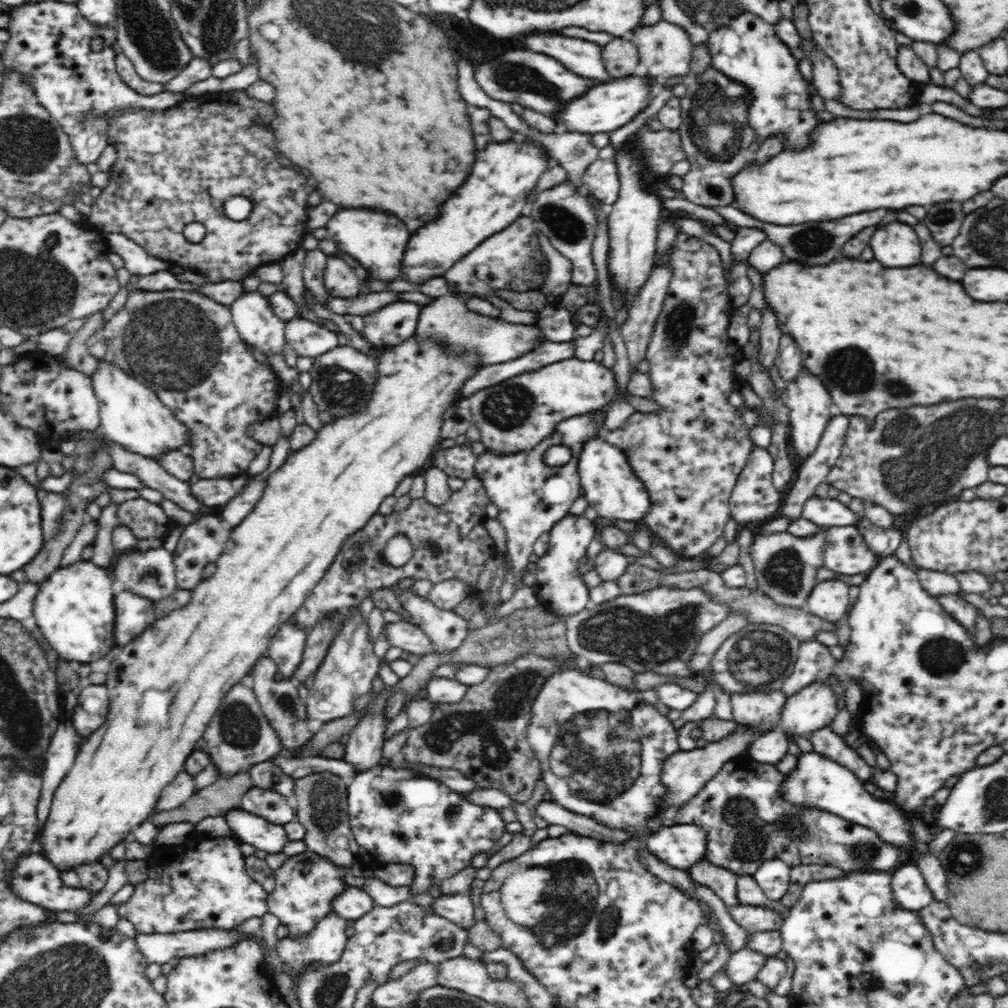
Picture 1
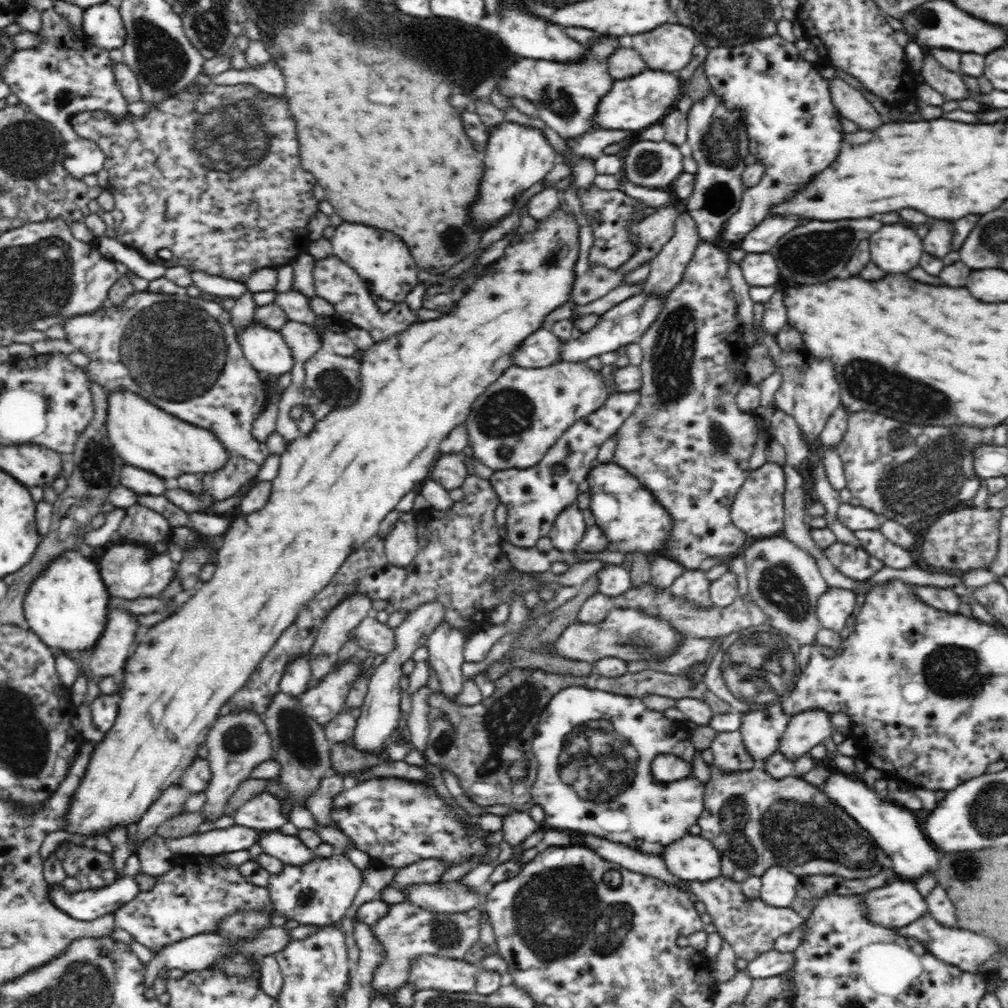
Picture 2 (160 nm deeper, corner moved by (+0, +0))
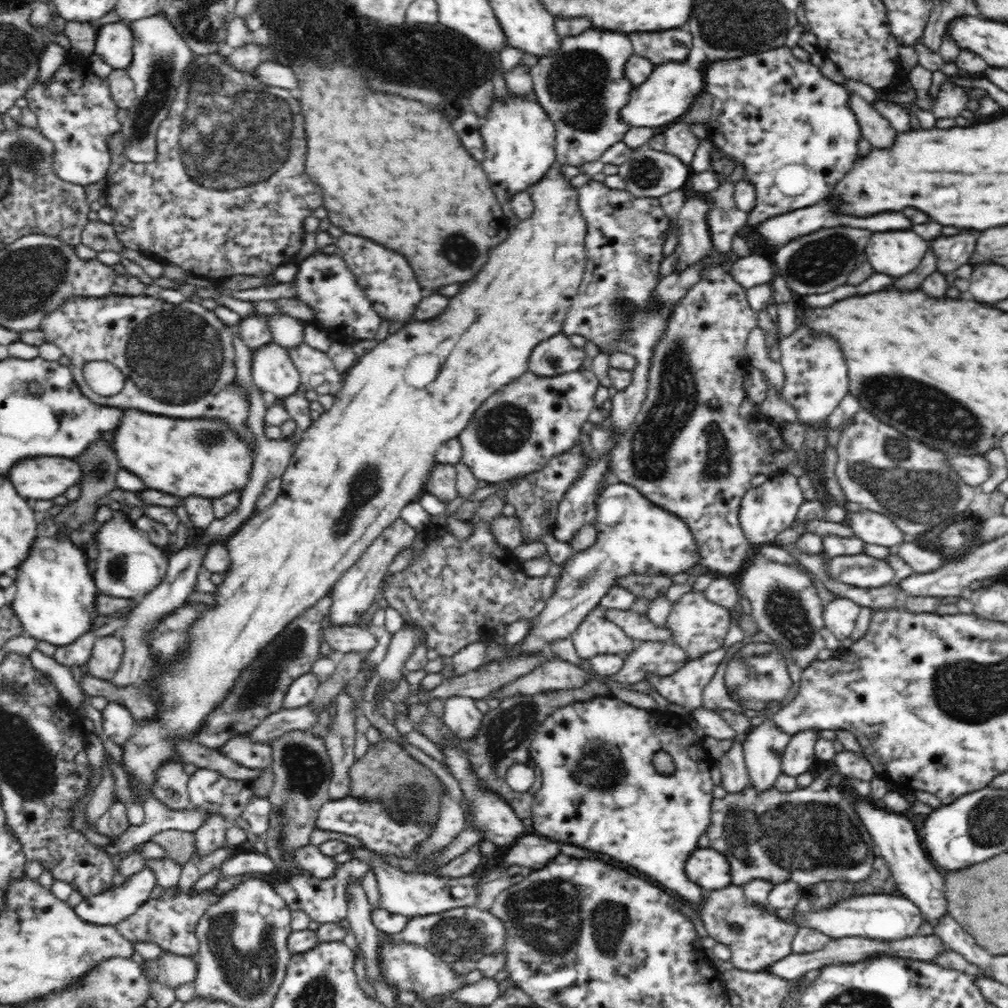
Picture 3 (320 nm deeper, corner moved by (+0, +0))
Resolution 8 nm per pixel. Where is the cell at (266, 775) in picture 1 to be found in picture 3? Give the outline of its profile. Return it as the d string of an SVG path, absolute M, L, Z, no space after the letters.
M348 846L347 851L350 851L356 859L368 863L368 867L374 872L377 879L380 892L379 908L392 914L401 914L407 917L438 914L453 908L472 906L479 897L476 894L479 878L473 872L458 878L438 877L430 873L407 873L385 864L383 860L377 858L377 853L366 848L352 849Z

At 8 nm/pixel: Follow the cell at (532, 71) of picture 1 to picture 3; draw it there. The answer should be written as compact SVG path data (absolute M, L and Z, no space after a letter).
M592 28L584 32L579 39L566 40L564 52L540 57L538 62L530 67L529 74L533 82L534 98L550 116L556 127L555 158L557 164L580 166L592 160L601 160L602 154L624 139L624 134L631 126L622 121L620 110L630 102L630 94L634 88L625 76L625 64L633 55L633 45L629 36L622 32L612 32L606 29Z

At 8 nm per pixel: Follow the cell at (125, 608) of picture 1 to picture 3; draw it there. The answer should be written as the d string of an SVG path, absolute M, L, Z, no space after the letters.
M119 633L97 638L92 656L87 662L88 672L93 677L111 681L123 661L125 646Z

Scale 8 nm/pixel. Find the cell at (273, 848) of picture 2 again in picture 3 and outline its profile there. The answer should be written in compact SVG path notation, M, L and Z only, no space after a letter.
M308 844L294 850L294 863L300 871L324 880L334 876L338 863L331 857L324 855L317 846Z

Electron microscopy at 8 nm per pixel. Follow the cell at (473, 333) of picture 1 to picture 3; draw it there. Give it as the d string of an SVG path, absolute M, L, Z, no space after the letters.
M560 333L534 346L528 360L528 370L538 376L554 376L580 370L589 350L572 345L568 336Z

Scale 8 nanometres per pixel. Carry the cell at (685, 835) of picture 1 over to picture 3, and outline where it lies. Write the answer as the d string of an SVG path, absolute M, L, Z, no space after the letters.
M698 847L684 864L686 877L704 890L722 890L732 884L726 855L712 847Z

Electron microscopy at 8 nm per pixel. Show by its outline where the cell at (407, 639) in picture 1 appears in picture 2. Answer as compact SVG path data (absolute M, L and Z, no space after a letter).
M374 614L364 618L350 637L354 638L359 648L365 648L372 654L387 655L396 645L394 629L390 629L386 624L380 624Z

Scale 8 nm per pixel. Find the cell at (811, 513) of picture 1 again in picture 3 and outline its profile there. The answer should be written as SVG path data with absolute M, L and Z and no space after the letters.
M871 510L847 512L844 522L849 523L848 526L855 537L860 538L865 544L876 544L895 550L907 539L887 515Z

